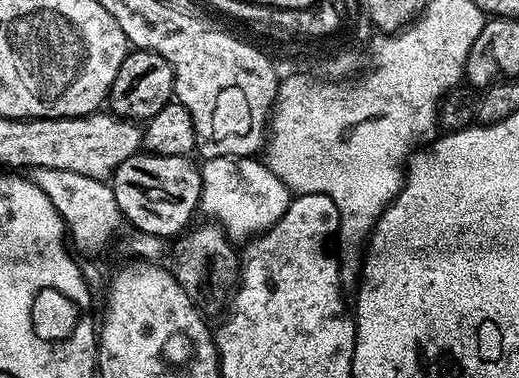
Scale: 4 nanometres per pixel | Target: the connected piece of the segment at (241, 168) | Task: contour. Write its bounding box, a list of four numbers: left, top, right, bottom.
[200,156,292,241]

